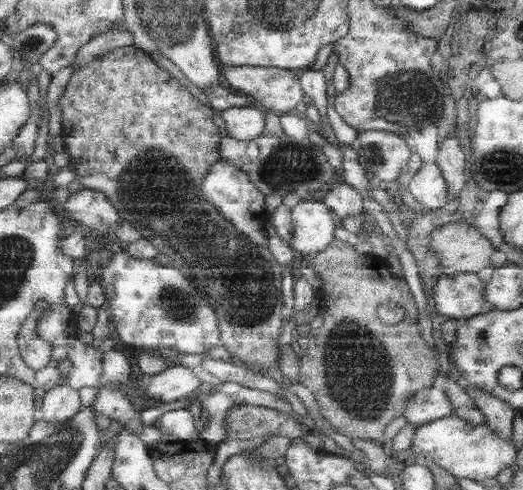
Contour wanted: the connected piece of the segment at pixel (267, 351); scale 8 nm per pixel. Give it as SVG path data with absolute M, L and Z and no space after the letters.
M135 46L115 49L115 51L99 57L97 61L93 61L86 66L81 71L74 72L64 95L60 99L63 133L59 145L72 157L74 169L71 173L85 188L100 191L109 197L111 203L114 203L121 212L124 221L132 223L139 231L142 231L145 238L155 243L160 253L169 255L171 261L173 261L170 265L184 270L188 277L191 277L192 282L207 295L208 307L217 311L217 317L219 317L221 341L234 358L253 364L256 367L255 371L263 373L271 368L280 368L281 338L286 309L284 303L284 273L287 267L277 261L274 253L268 247L254 242L236 225L233 225L228 217L223 217L221 210L203 196L206 177L213 165L222 161L220 148L222 139L226 134L224 125L219 123L215 115L215 109L208 103L203 103L201 99L197 99L185 85L181 86L179 79L175 79L171 73L167 73L163 67L159 67L147 52L137 49Z

